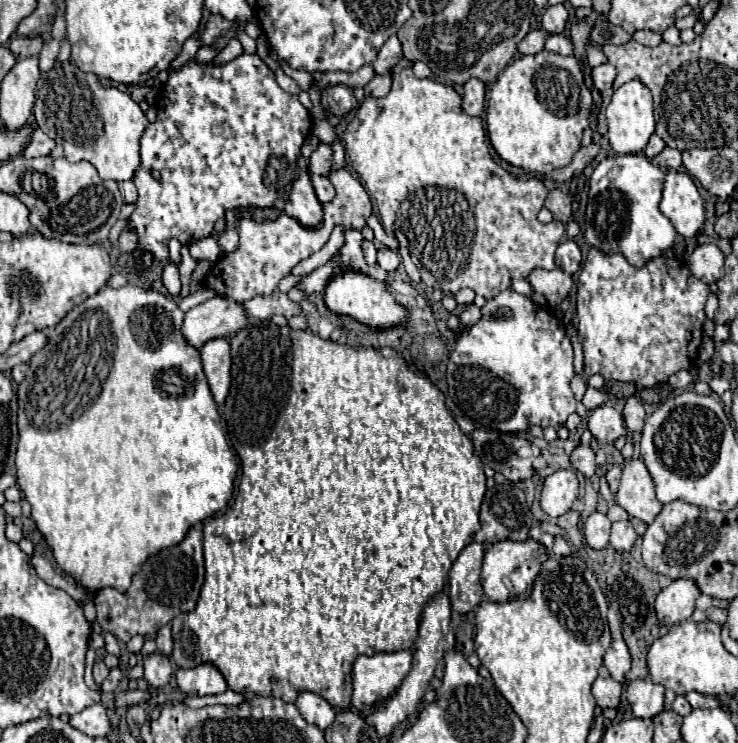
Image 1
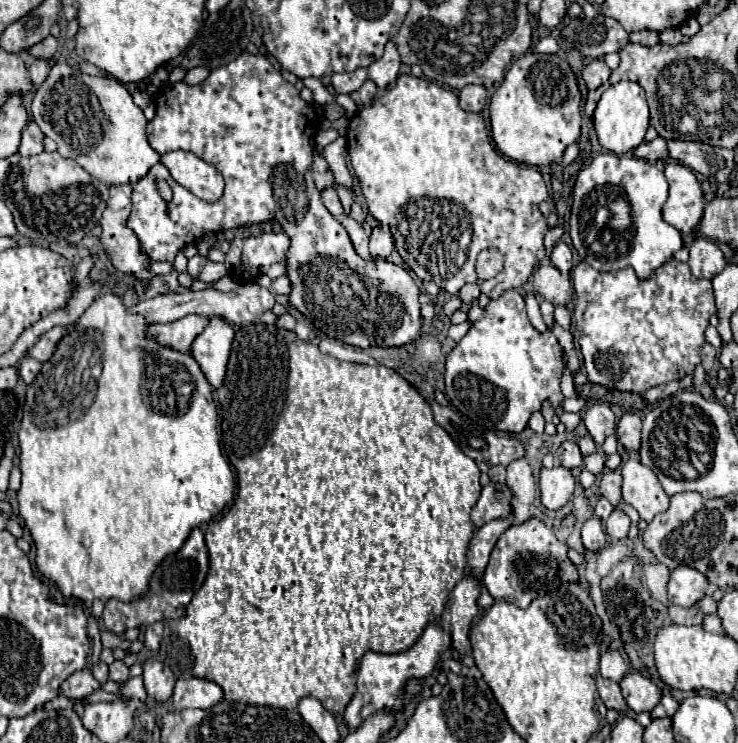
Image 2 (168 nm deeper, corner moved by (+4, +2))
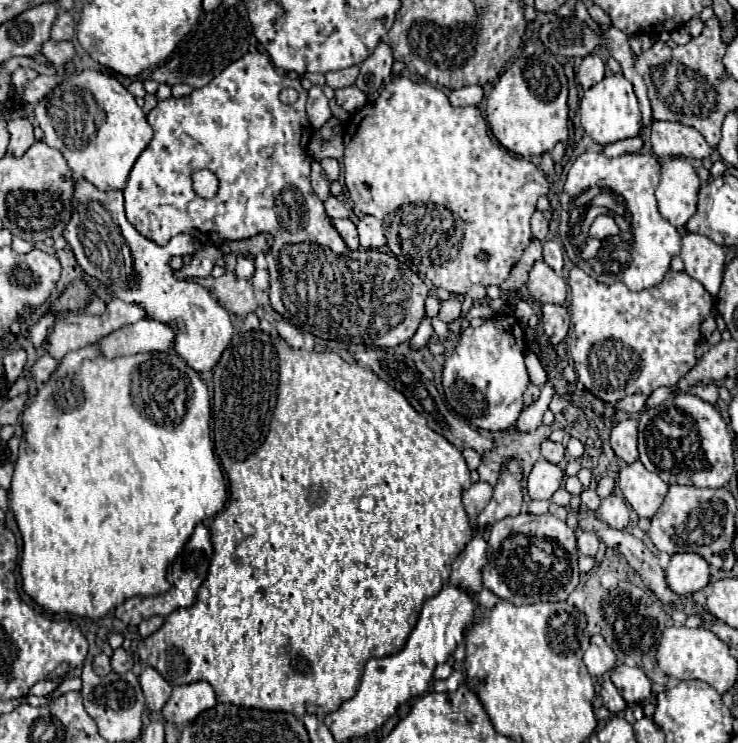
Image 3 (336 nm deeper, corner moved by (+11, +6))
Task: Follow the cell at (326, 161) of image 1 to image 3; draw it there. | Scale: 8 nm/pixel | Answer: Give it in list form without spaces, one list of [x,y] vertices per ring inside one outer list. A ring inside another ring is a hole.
[[[319,161],[311,163],[311,177],[309,179],[311,179],[311,187],[317,193],[317,197],[321,201],[325,201],[329,197],[329,179],[327,179],[323,167],[319,165]]]

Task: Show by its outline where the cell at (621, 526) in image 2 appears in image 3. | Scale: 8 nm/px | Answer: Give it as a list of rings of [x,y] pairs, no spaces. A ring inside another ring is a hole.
[[[609,495],[605,499],[601,499],[601,505],[597,509],[597,515],[613,529],[625,529],[629,523],[629,511],[627,511],[627,503],[623,497],[619,495]]]

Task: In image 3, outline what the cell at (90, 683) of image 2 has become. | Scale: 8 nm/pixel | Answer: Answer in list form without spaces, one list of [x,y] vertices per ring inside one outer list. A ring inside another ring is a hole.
[[[49,679],[49,681],[39,681],[39,683],[35,683],[33,687],[31,687],[31,695],[39,695],[39,697],[43,697],[43,695],[47,695],[47,693],[51,693],[57,685],[61,683],[61,679]]]

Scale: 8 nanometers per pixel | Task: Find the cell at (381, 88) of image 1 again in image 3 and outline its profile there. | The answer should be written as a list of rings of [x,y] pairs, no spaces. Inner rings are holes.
[[[355,85],[337,89],[335,91],[335,99],[337,99],[339,107],[343,107],[347,113],[353,113],[353,111],[361,109],[367,103],[367,97],[363,95],[363,91],[359,91]]]

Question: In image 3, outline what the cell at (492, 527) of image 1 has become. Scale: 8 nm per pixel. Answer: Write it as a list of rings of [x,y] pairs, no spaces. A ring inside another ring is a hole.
[[[473,483],[465,493],[463,493],[463,505],[465,505],[465,511],[469,515],[469,519],[475,519],[483,509],[485,505],[489,503],[493,495],[493,487],[489,483]]]

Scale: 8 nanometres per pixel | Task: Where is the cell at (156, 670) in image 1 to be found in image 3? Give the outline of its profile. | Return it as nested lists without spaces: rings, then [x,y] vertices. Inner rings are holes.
[[[151,667],[143,669],[141,677],[141,689],[145,693],[145,703],[149,711],[161,711],[163,705],[169,701],[171,695],[171,685]]]

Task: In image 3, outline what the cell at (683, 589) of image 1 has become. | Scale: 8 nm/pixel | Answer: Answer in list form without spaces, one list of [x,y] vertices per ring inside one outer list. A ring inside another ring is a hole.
[[[677,553],[671,557],[669,567],[665,569],[667,583],[675,593],[689,597],[709,583],[709,569],[709,563],[705,563],[701,555]]]

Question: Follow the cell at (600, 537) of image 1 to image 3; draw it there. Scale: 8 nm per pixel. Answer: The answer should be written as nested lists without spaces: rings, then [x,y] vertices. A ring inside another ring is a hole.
[[[577,531],[577,547],[579,547],[579,553],[595,557],[595,553],[599,549],[599,539],[593,533]]]

